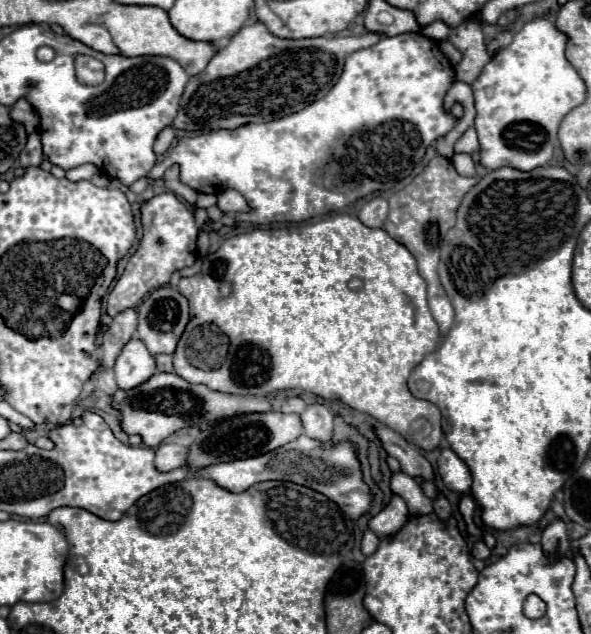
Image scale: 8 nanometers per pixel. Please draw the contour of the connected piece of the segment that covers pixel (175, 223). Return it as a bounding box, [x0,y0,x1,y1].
[107,193,197,317]

